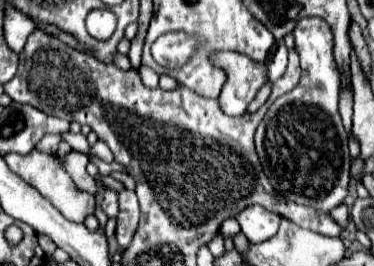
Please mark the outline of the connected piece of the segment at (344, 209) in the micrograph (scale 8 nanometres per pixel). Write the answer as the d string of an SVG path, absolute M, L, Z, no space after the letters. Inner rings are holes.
M342 202L342 204L340 204L340 206L336 206L336 208L334 208L334 210L332 210L330 214L332 215L334 220L338 222L338 224L342 224L342 230L344 230L344 228L346 228L346 224L348 224L349 222L350 213L348 206L346 206L346 204Z

